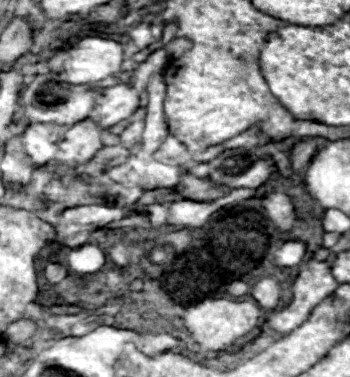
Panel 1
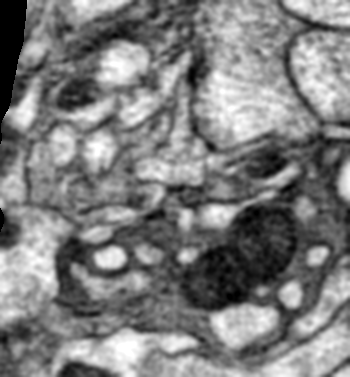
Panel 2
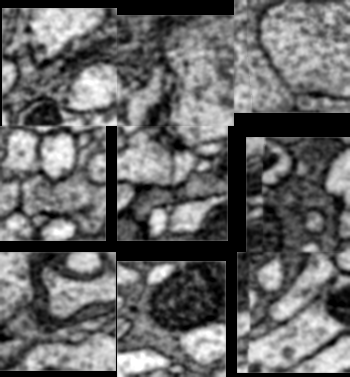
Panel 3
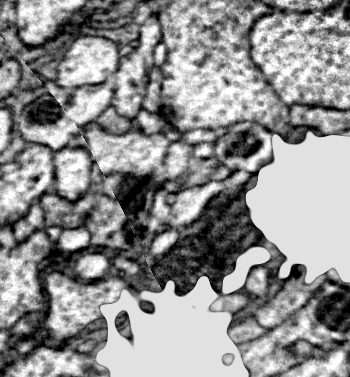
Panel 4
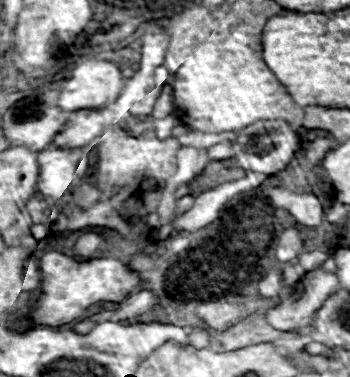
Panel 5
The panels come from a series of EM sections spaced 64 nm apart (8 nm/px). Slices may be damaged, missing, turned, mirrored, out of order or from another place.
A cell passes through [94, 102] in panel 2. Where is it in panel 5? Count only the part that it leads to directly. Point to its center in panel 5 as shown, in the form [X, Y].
[29, 123]

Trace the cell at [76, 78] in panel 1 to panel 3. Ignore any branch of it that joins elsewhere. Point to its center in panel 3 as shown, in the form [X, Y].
[94, 88]

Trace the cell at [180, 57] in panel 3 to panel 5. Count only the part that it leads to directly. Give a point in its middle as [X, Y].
[223, 86]

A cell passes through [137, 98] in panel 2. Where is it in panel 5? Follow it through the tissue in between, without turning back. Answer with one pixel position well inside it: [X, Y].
[83, 125]

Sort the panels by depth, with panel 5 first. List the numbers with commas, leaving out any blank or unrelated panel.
5, 4, 3, 2, 1

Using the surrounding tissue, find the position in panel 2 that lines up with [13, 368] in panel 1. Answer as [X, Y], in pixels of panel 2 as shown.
[35, 366]

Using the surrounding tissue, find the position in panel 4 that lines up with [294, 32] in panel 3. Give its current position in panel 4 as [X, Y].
[286, 45]

